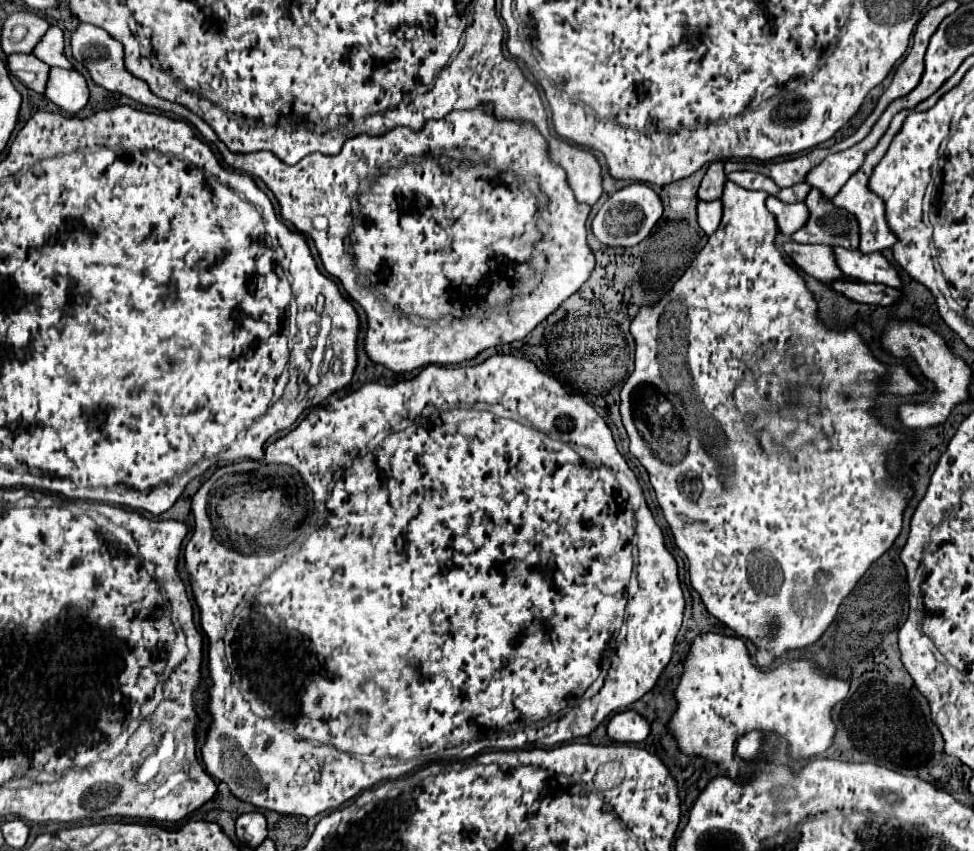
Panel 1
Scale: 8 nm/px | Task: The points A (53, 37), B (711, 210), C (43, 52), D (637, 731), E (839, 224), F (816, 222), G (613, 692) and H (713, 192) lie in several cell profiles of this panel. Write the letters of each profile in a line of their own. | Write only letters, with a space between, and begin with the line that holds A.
A C
B
D
E F
G
H

